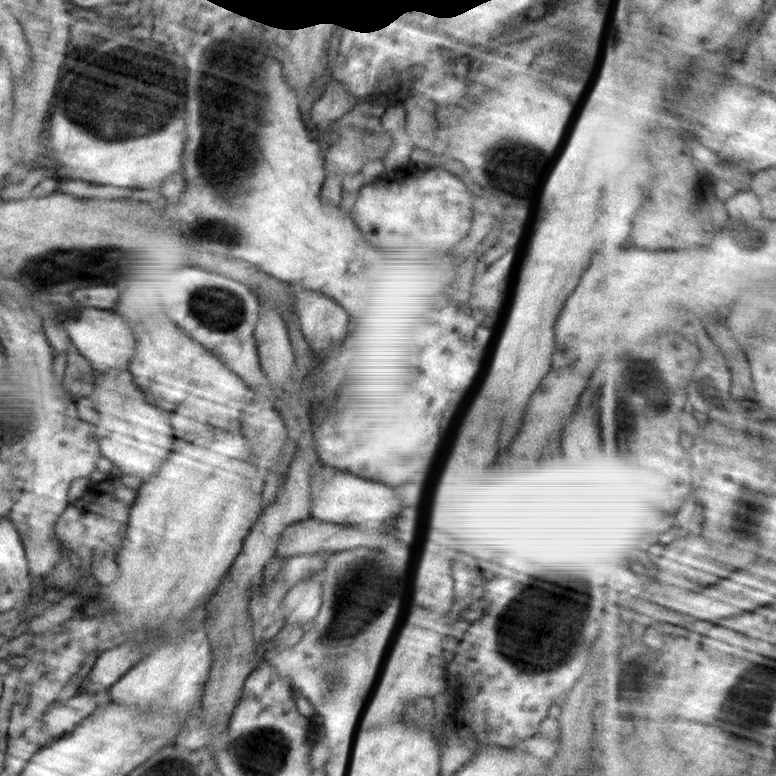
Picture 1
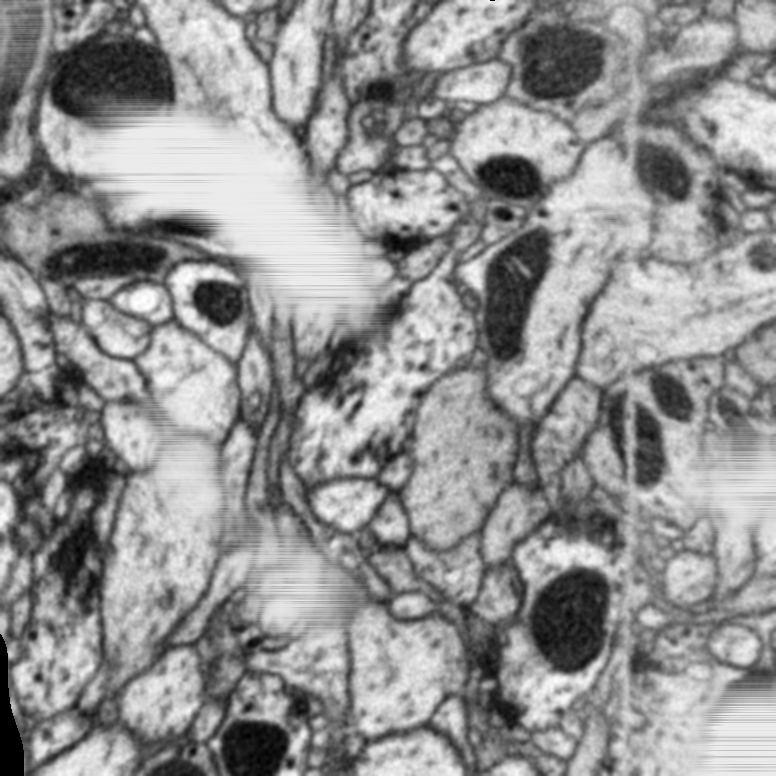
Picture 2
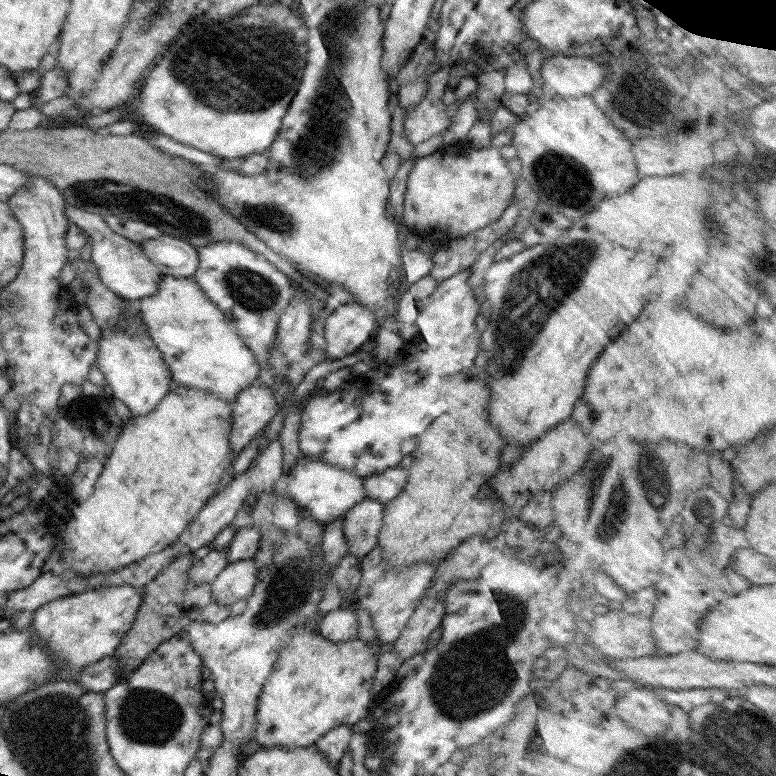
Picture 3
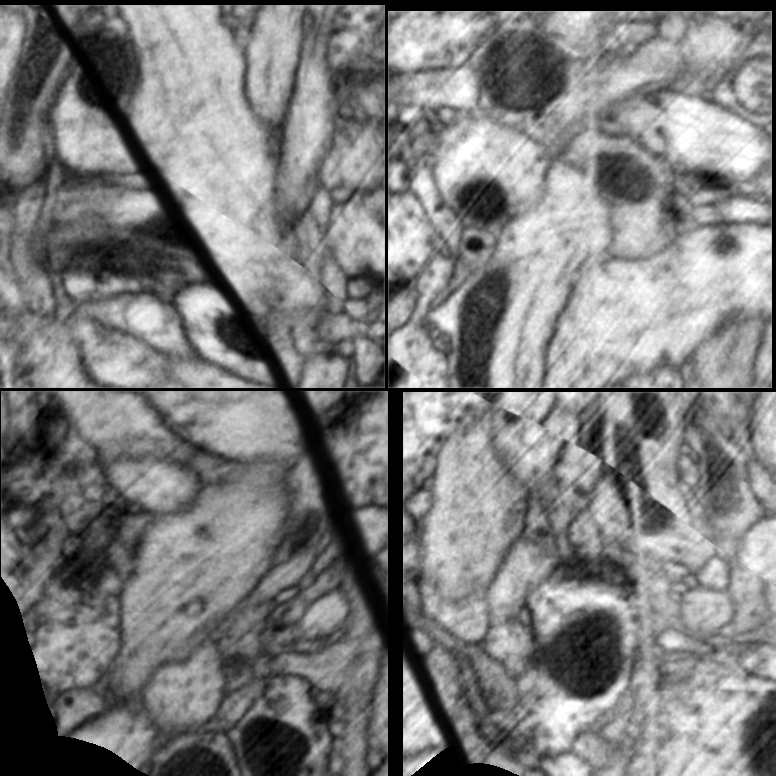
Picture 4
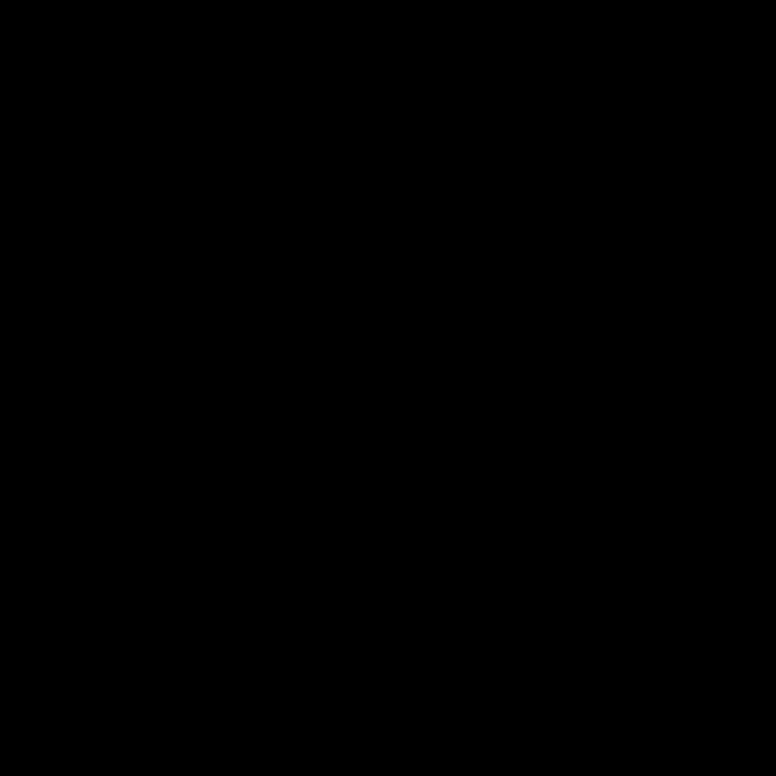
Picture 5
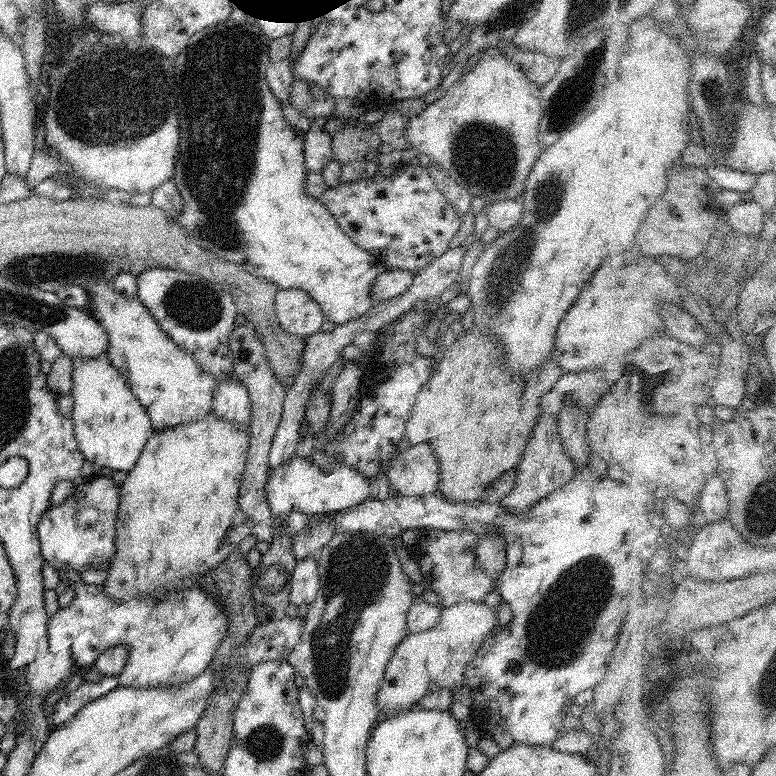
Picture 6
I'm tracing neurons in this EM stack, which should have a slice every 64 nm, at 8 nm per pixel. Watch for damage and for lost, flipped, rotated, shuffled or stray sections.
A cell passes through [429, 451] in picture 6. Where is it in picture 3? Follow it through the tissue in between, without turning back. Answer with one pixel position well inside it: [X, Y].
[386, 486]

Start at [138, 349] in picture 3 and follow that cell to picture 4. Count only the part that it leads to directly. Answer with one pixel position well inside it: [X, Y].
[155, 484]

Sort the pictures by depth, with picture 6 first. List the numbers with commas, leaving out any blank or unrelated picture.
6, 1, 3, 2, 4

